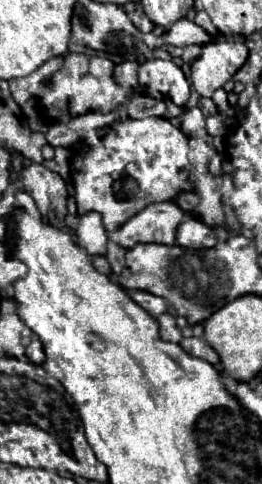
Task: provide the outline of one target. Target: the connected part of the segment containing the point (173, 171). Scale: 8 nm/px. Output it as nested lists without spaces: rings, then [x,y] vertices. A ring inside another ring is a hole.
[[[141,118],[113,124],[81,158],[81,166],[73,174],[77,214],[97,212],[105,230],[117,230],[149,202],[169,202],[187,184],[191,168],[187,152],[187,138],[167,118]]]

